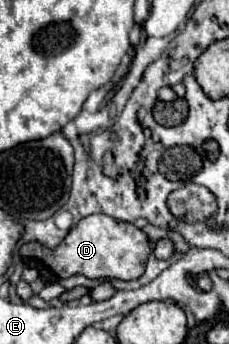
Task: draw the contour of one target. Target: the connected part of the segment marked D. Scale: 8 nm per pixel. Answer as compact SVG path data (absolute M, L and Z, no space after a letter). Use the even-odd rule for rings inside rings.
M92 214L92 216L82 218L56 248L42 246L40 242L28 242L20 248L22 258L42 260L60 278L82 274L86 278L106 278L106 280L140 278L144 274L146 258L150 256L150 252L152 252L150 240L144 230L136 228L130 222L110 218L106 214Z

